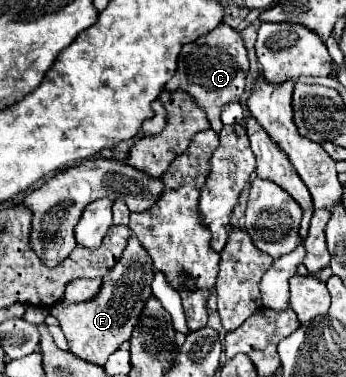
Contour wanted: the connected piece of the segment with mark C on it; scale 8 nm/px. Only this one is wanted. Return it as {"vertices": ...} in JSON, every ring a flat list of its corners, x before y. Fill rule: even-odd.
{"vertices":[[220,24,210,34,200,36,198,40,182,46,176,74,164,86,164,92,176,92,176,90,188,92,194,104,206,112,210,128,220,132,222,130,220,110,226,102,240,100,244,92,246,74,248,74,248,56,246,56,246,48,242,44,240,32,236,32,228,24]]}

